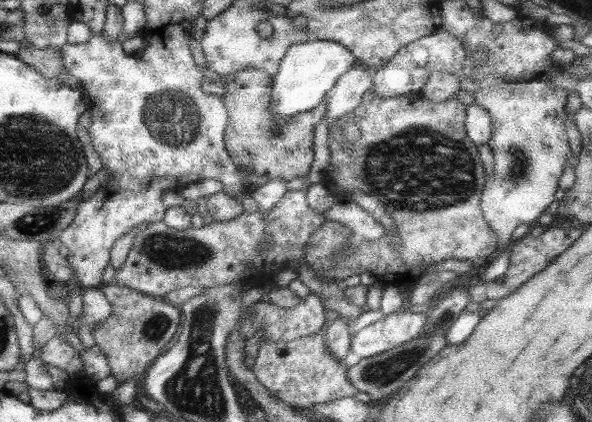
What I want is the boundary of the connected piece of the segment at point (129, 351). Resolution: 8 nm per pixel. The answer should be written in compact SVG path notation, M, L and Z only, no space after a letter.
M112 282L100 285L99 289L111 305L111 314L91 331L94 345L105 355L111 378L115 378L118 383L133 378L137 388L141 388L145 370L175 338L182 312L157 297Z

